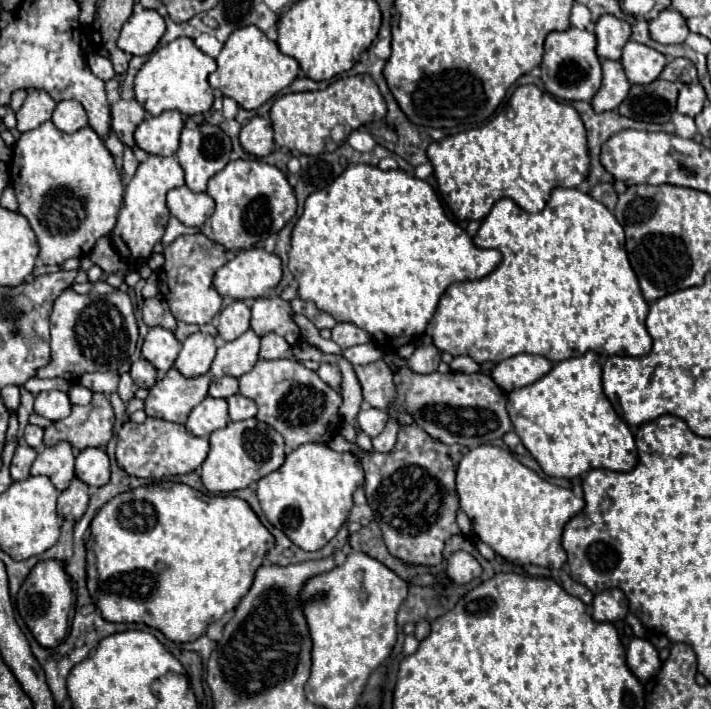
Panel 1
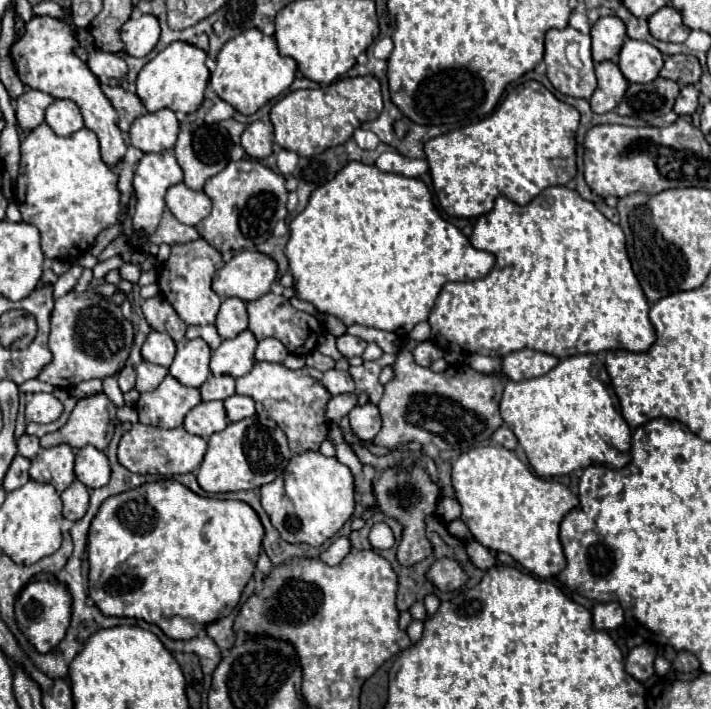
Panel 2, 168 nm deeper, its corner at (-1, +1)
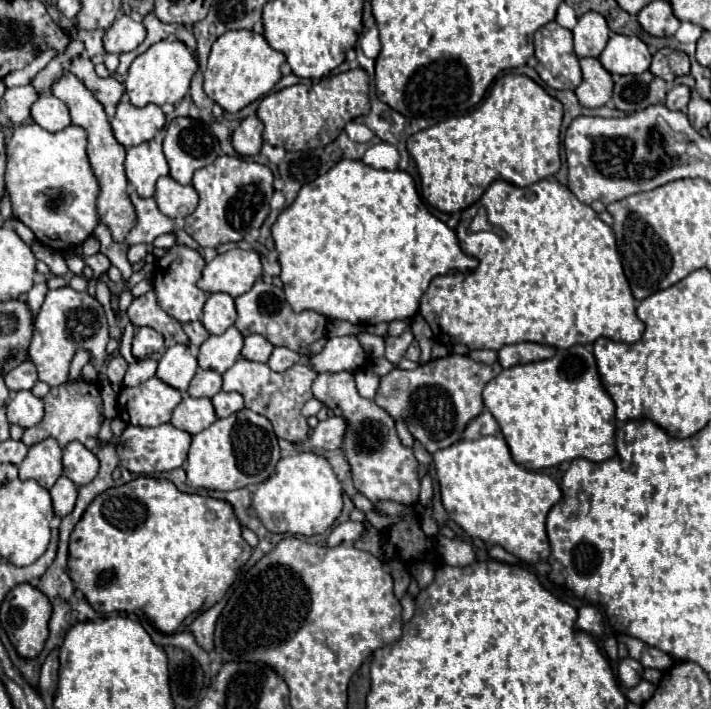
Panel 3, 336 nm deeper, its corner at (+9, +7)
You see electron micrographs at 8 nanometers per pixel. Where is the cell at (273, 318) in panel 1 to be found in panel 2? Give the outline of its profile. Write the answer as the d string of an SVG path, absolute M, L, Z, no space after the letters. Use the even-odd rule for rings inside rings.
M269 291L267 295L249 301L247 311L249 311L249 331L255 335L257 341L275 337L293 355L309 355L317 347L317 339L321 335L321 321L315 319L313 315L307 315L305 311L291 307L291 303L283 295L275 295Z

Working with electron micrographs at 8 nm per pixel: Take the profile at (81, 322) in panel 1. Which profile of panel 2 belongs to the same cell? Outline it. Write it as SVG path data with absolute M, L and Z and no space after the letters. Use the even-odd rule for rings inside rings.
M91 289L85 293L69 291L55 301L49 335L49 351L53 353L53 359L41 371L39 379L59 389L73 389L77 383L93 377L105 379L125 365L131 345L133 327L115 303L97 297Z

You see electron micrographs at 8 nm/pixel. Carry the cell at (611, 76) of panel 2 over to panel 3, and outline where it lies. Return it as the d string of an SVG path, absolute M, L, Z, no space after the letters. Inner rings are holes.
M581 59L583 83L575 89L575 95L583 107L603 107L611 99L613 77L601 65L599 59Z

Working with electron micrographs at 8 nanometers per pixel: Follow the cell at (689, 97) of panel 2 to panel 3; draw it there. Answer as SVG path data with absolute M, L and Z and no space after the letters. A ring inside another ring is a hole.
M675 85L671 87L671 91L667 93L667 99L665 99L665 105L669 109L685 109L687 103L689 103L689 87L687 85Z

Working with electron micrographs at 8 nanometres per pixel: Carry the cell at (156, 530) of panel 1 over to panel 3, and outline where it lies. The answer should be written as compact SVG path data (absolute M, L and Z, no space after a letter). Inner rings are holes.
M137 477L93 499L71 533L67 567L75 587L83 591L95 611L135 613L149 617L159 631L173 633L181 623L187 626L179 630L189 628L195 619L191 613L199 614L223 599L249 555L251 547L241 537L241 523L227 501L181 493L167 479Z

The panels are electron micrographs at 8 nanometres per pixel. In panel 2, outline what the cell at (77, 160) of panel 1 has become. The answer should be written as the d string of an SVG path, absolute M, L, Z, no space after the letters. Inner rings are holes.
M41 123L25 137L21 143L19 189L15 199L23 221L39 229L47 259L79 259L93 247L95 237L115 225L121 215L117 175L103 163L99 141L85 127L69 137L59 137L47 123ZM21 185L25 185L23 195Z

